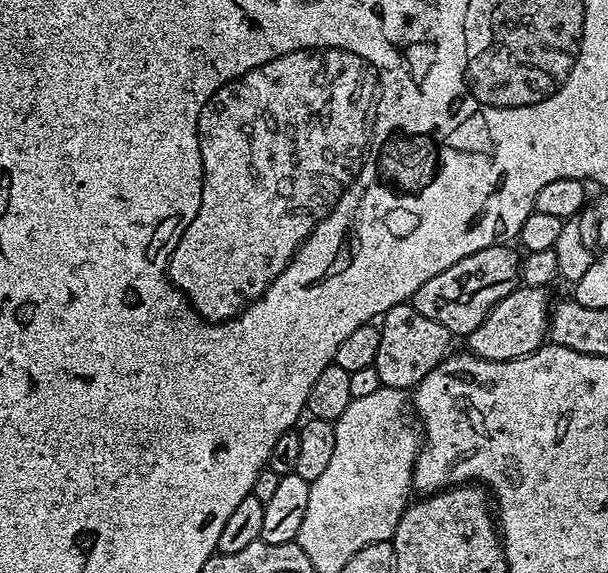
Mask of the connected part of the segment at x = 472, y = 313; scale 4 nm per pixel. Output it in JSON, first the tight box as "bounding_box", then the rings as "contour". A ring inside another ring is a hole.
{"bounding_box":[412,244,519,336],"contour":[[[495,244],[480,248],[480,252],[464,256],[464,260],[452,264],[452,268],[444,268],[440,276],[432,276],[432,280],[428,280],[428,284],[421,286],[414,294],[412,304],[416,312],[428,316],[428,320],[444,324],[451,335],[469,336],[480,324],[480,320],[484,320],[486,313],[519,285],[519,251],[509,250],[506,246],[509,245]]]}

